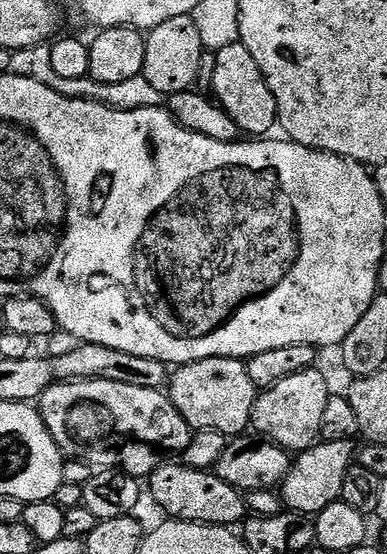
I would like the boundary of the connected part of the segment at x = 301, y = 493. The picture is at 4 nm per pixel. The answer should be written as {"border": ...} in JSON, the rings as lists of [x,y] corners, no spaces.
{"border":[[[325,440],[317,442],[293,459],[284,483],[278,489],[283,507],[290,512],[315,518],[326,506],[337,503],[342,494],[342,481],[346,479],[346,470],[357,463],[358,448],[350,440]]]}

